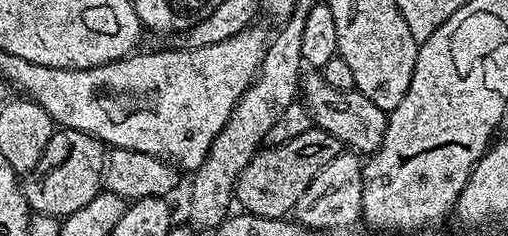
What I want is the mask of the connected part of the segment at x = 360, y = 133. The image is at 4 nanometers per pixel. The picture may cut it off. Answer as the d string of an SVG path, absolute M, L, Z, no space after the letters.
M306 72L301 75L300 98L306 103L311 123L317 129L336 136L336 140L349 147L353 153L369 156L380 148L386 131L387 111L376 108L376 104L372 104L372 100L368 100L368 96L359 90L340 92L340 88L332 88L332 84L328 84L321 73Z

